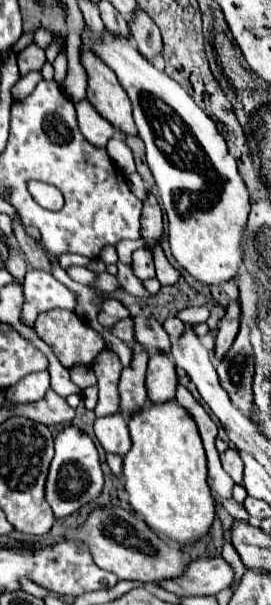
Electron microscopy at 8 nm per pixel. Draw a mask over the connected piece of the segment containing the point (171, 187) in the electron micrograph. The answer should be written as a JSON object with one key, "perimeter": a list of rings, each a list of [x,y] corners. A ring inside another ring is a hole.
{"perimeter":[[[87,27],[83,41],[115,71],[133,103],[133,119],[147,149],[147,163],[157,183],[161,205],[169,217],[169,247],[175,263],[205,287],[231,281],[243,267],[241,235],[249,215],[249,193],[225,139],[189,93],[165,71],[143,59],[133,41],[109,33],[95,39]],[[185,195],[191,201],[191,209],[187,215],[179,215],[175,201]]]}

